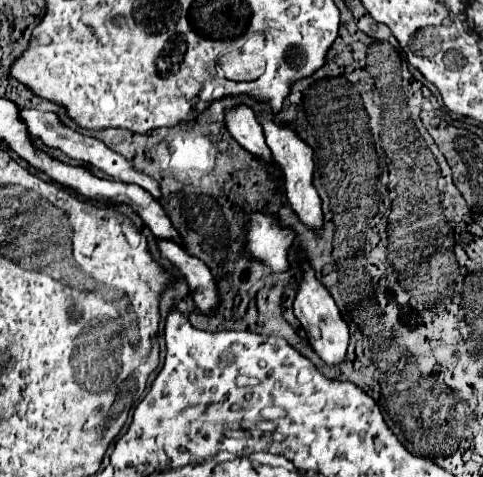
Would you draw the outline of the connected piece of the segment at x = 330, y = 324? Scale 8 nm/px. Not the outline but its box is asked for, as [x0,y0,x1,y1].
[295,270,349,366]

